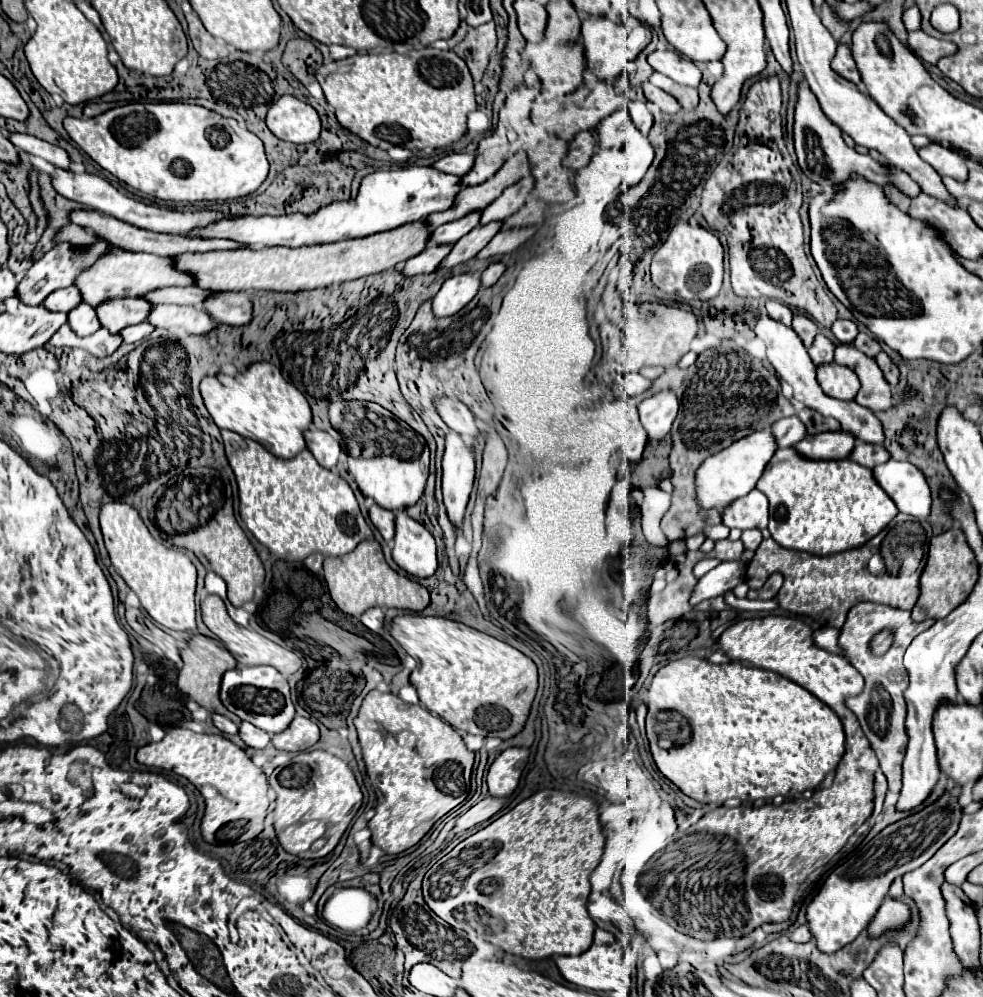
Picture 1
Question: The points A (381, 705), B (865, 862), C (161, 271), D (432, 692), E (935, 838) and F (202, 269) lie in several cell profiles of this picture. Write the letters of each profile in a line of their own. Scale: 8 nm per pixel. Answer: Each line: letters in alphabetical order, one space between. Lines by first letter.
A
B E
C
D
F

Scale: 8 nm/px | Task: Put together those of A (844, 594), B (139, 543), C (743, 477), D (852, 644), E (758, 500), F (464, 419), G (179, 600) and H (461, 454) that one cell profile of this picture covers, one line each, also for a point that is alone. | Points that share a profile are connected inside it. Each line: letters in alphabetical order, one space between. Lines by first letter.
A
B G
C
D
E
F
H

